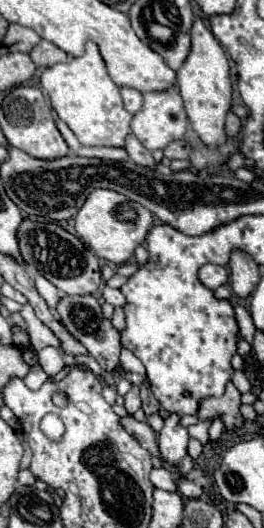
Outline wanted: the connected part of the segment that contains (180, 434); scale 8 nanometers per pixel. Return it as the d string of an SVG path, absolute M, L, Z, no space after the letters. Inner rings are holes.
M170 414L164 420L164 428L158 434L158 446L162 460L170 466L178 466L182 458L188 454L188 432L178 424L178 416Z

